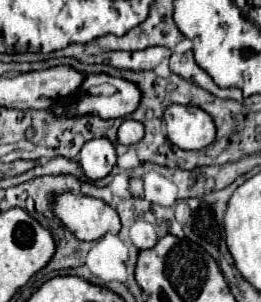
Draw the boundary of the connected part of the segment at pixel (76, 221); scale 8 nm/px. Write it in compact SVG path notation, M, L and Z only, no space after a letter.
M57 193L51 201L51 211L79 241L95 241L105 233L119 233L121 229L113 207L83 193Z

